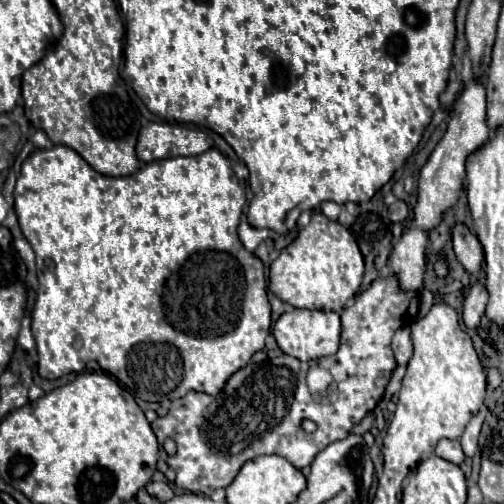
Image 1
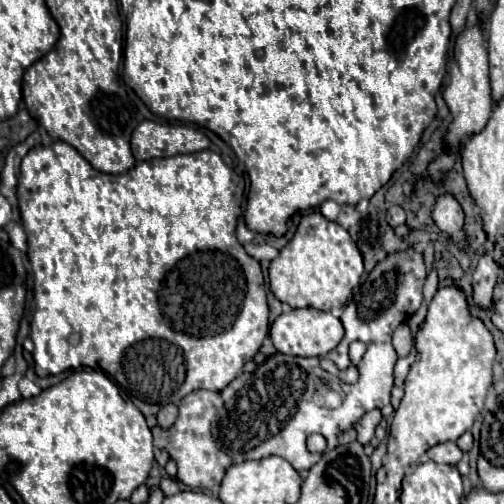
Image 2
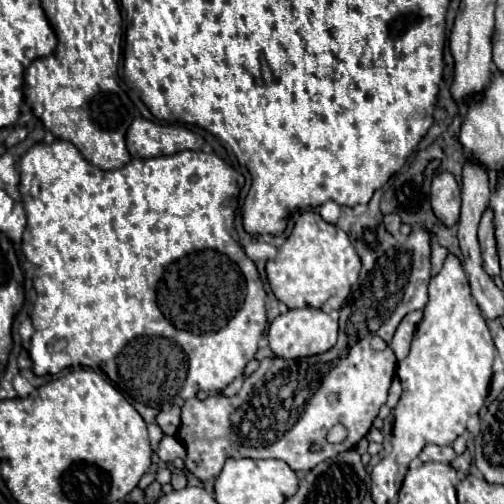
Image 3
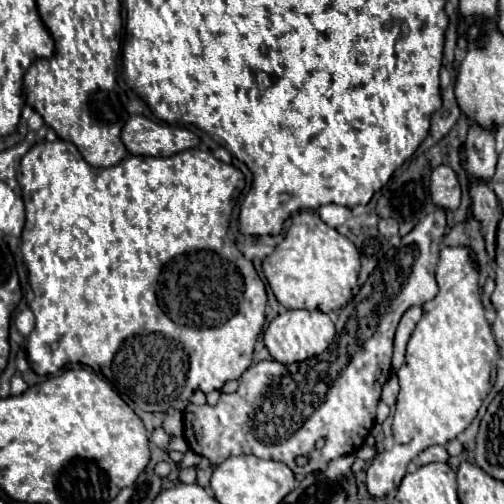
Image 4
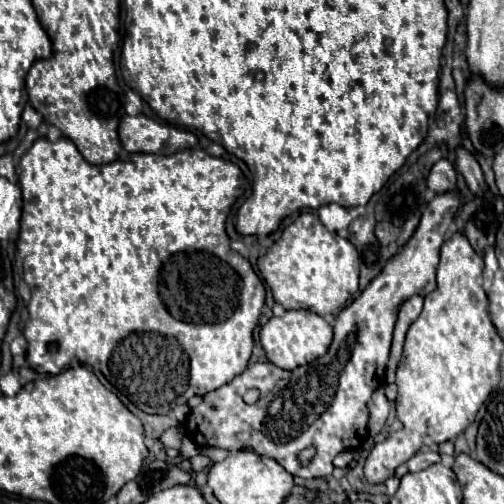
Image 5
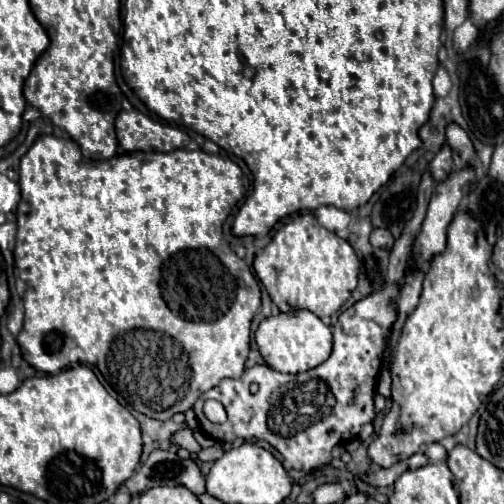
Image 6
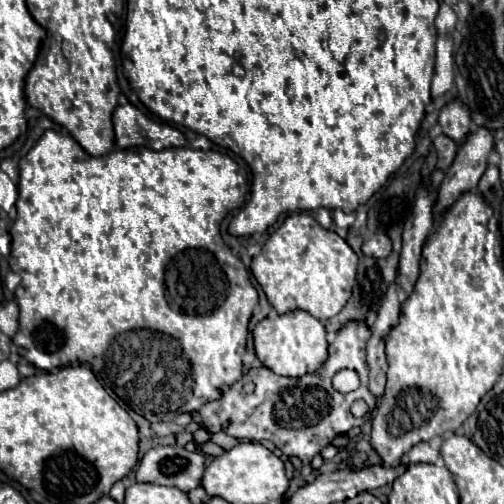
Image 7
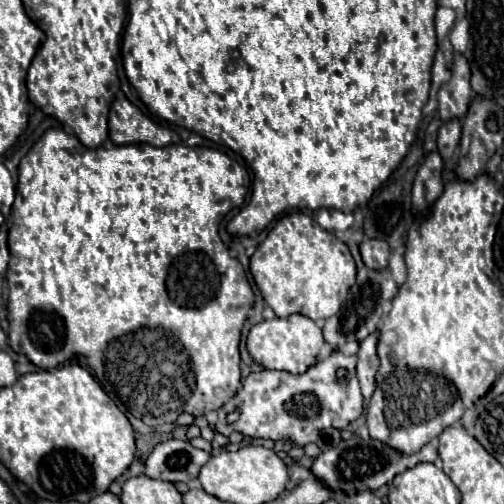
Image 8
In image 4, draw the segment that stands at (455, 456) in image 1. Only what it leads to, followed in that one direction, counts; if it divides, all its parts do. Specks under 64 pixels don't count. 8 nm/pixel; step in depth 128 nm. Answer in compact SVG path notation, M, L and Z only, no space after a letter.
M430 446L430 448L426 448L424 452L420 452L420 454L412 460L412 464L414 464L416 468L420 468L420 466L424 466L424 464L446 462L446 460L448 460L448 452L446 452L444 446Z

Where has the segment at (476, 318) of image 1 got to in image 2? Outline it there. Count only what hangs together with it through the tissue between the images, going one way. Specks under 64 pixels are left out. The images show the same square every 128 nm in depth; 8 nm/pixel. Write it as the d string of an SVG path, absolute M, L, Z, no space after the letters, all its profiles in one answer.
M484 254L476 266L476 272L474 272L474 302L480 306L480 308L486 308L490 302L492 302L492 290L494 290L494 284L498 280L498 264L494 262L494 258L490 254Z

